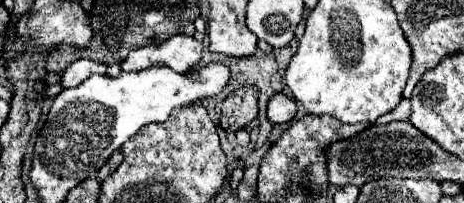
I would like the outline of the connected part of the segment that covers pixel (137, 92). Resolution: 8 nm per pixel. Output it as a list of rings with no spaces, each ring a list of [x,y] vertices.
[[[209,62],[199,70],[191,70],[179,74],[169,66],[151,66],[141,72],[121,72],[117,78],[93,74],[85,82],[75,88],[67,88],[55,96],[55,102],[49,110],[47,122],[39,132],[35,142],[33,154],[33,168],[31,168],[31,182],[75,182],[75,186],[87,178],[95,178],[99,168],[109,160],[109,156],[119,150],[137,130],[151,122],[165,122],[175,108],[185,108],[205,98],[213,98],[221,94],[231,78],[231,68],[223,62]]]

